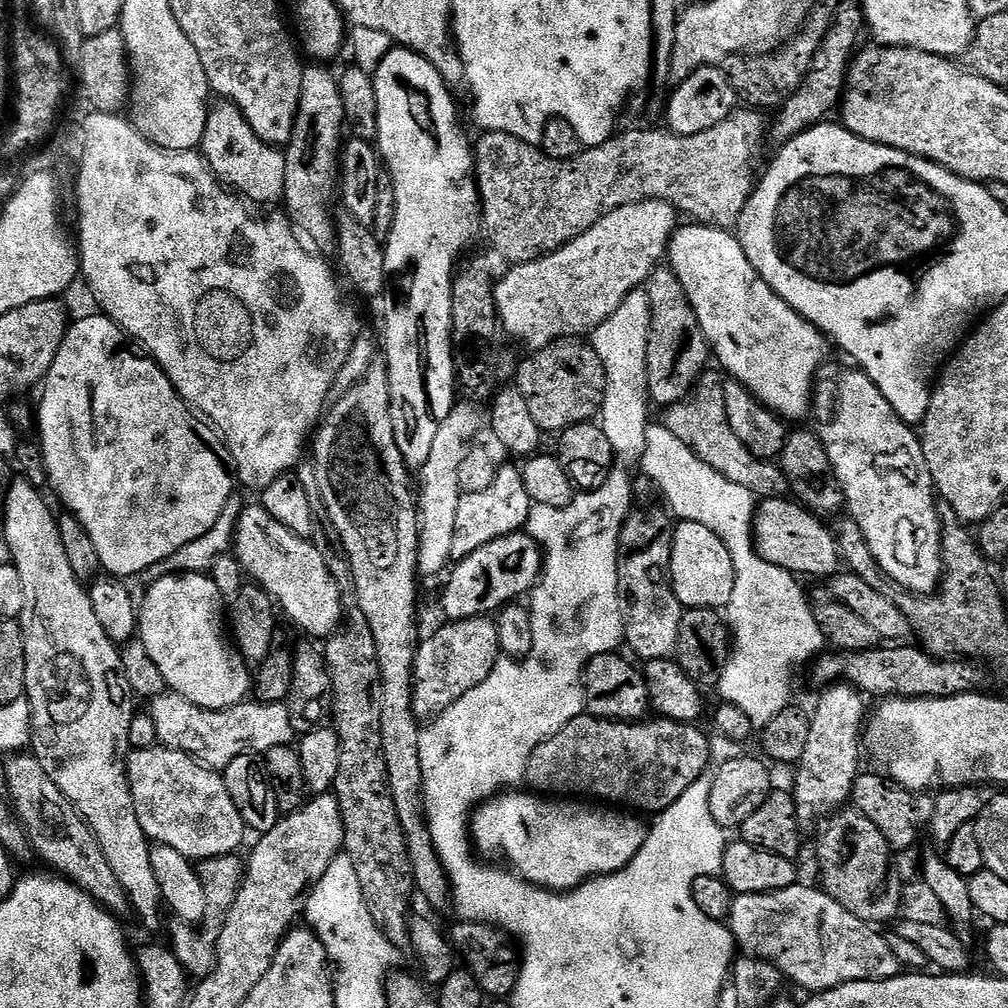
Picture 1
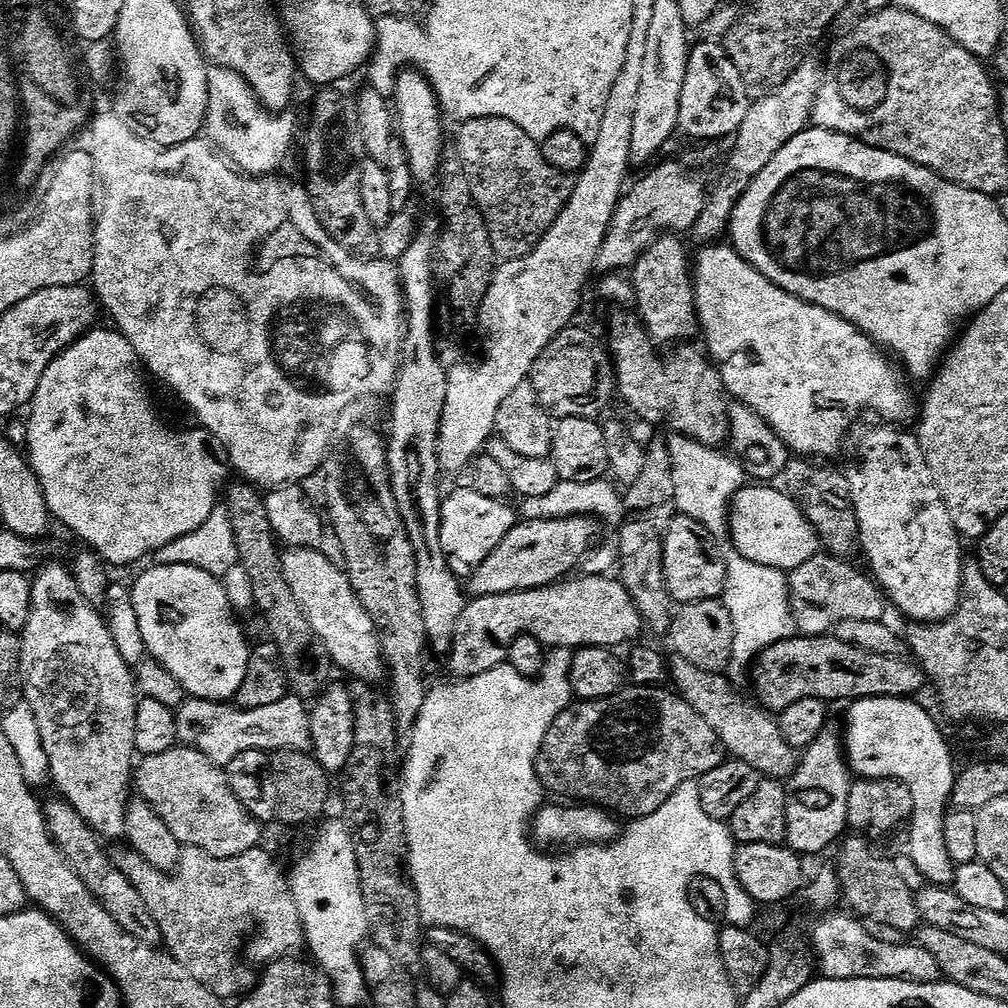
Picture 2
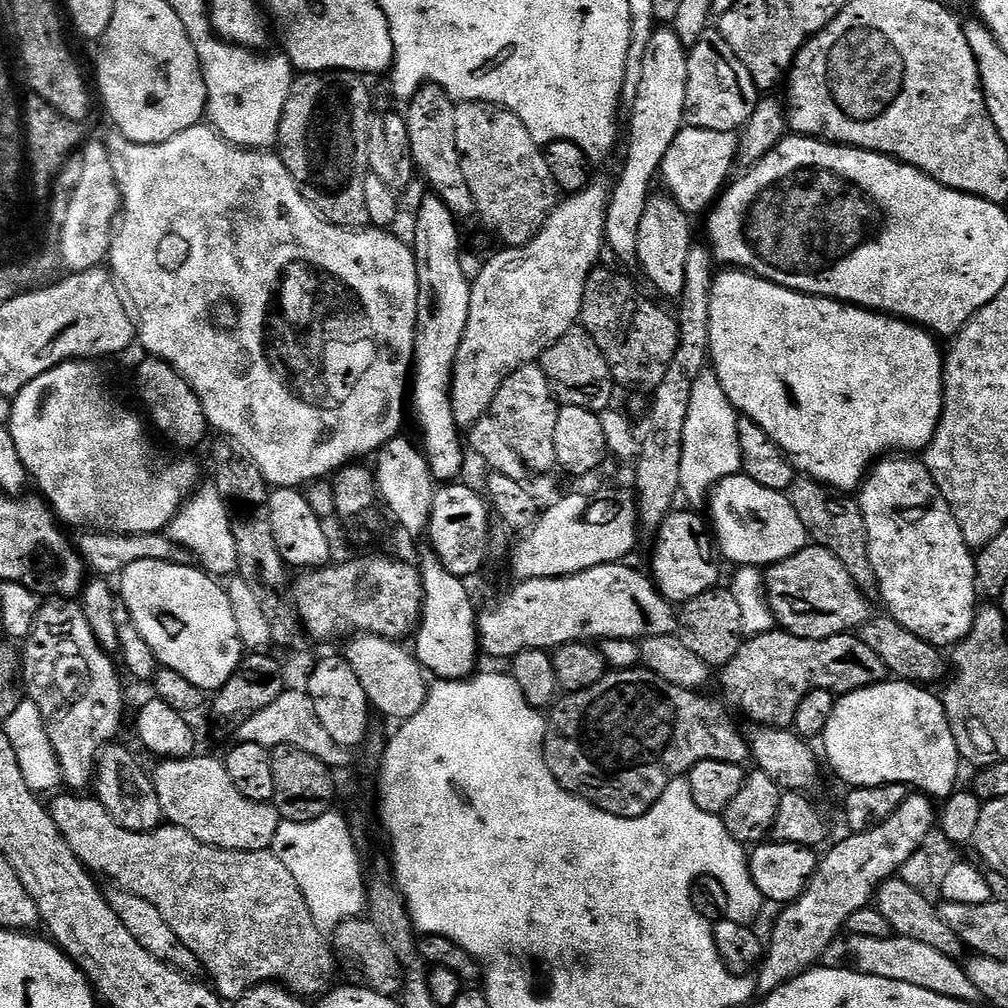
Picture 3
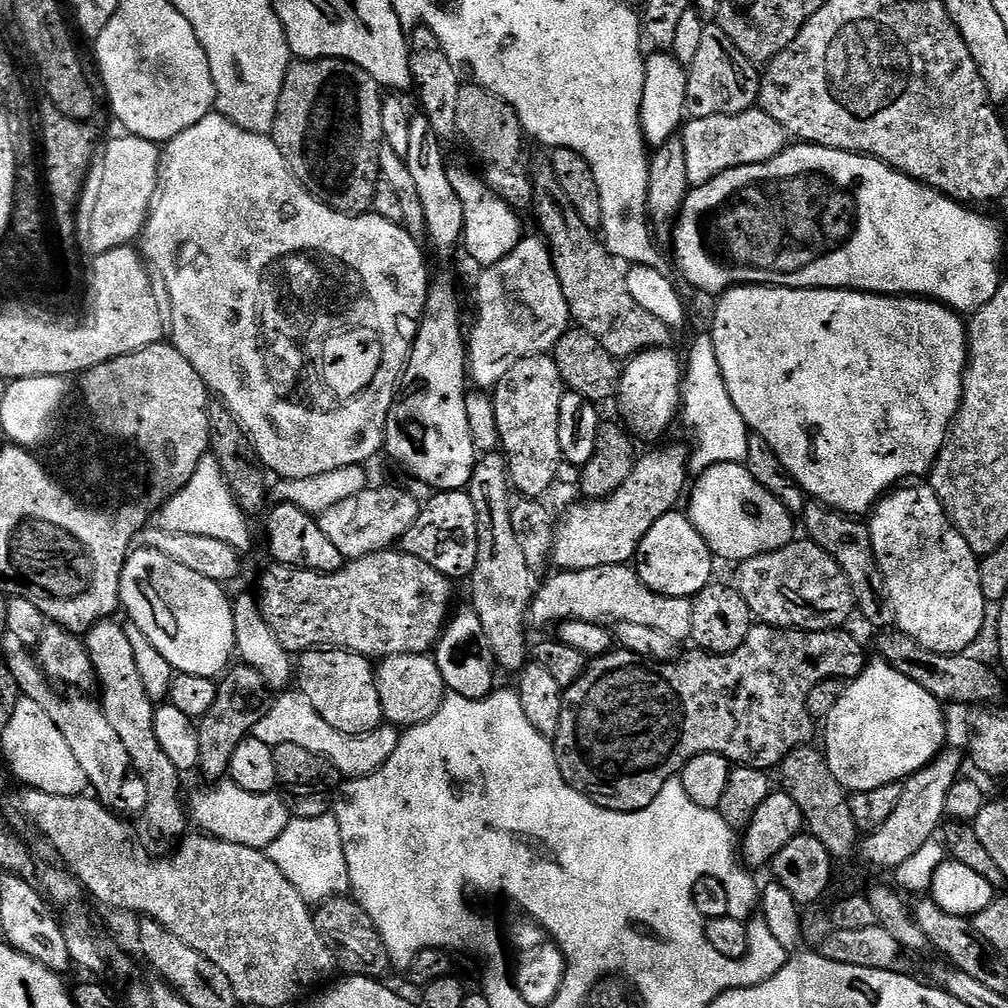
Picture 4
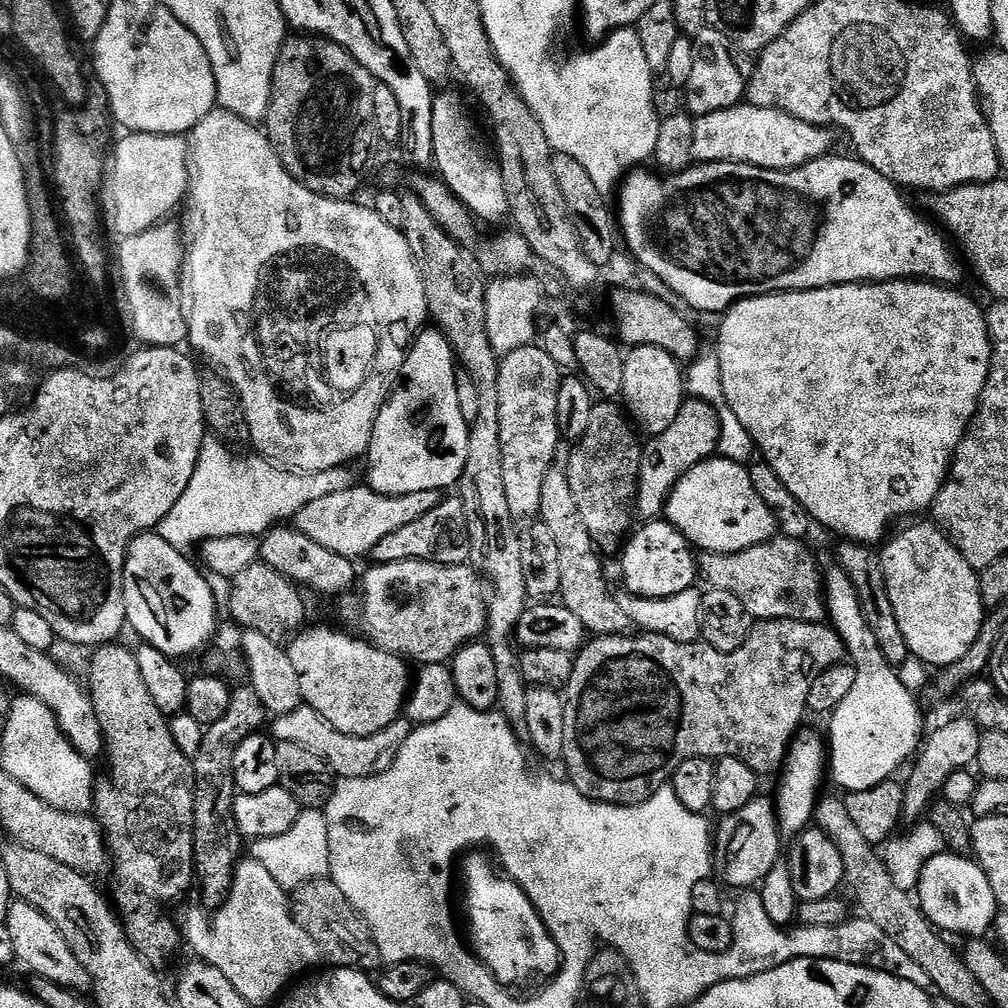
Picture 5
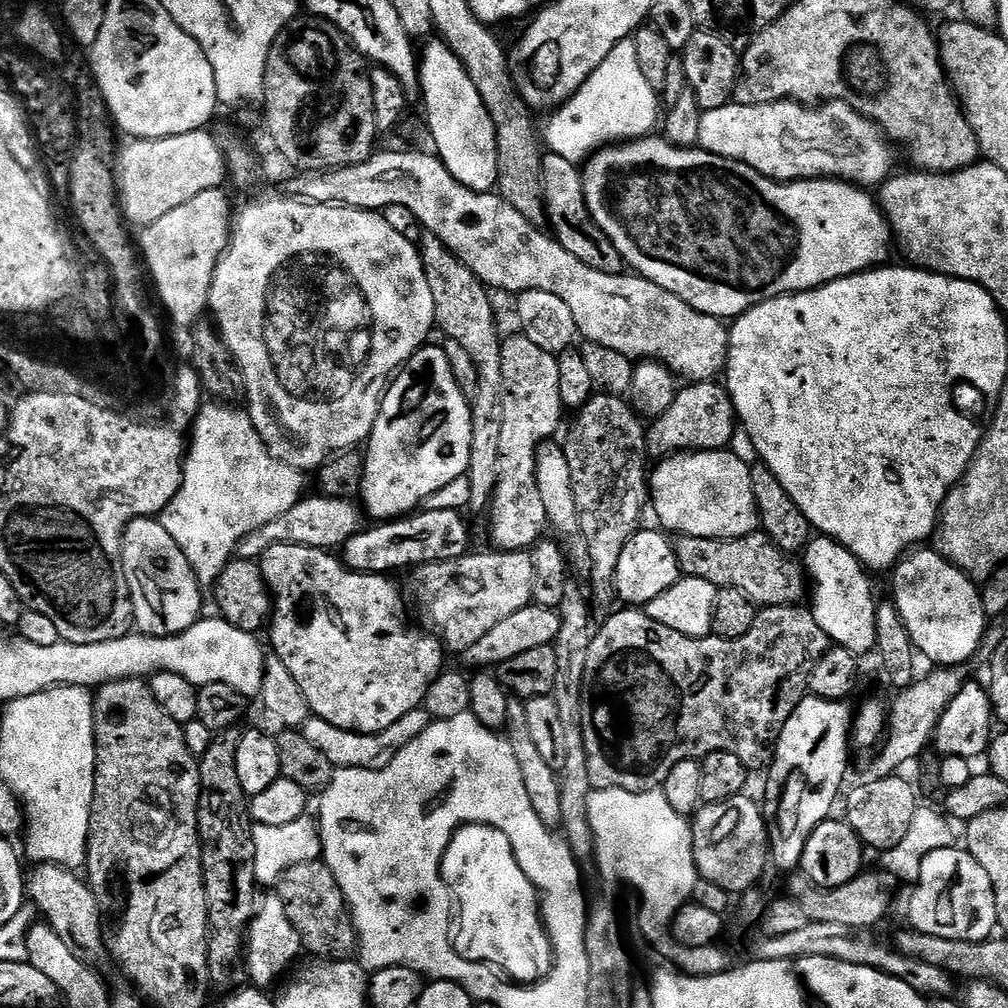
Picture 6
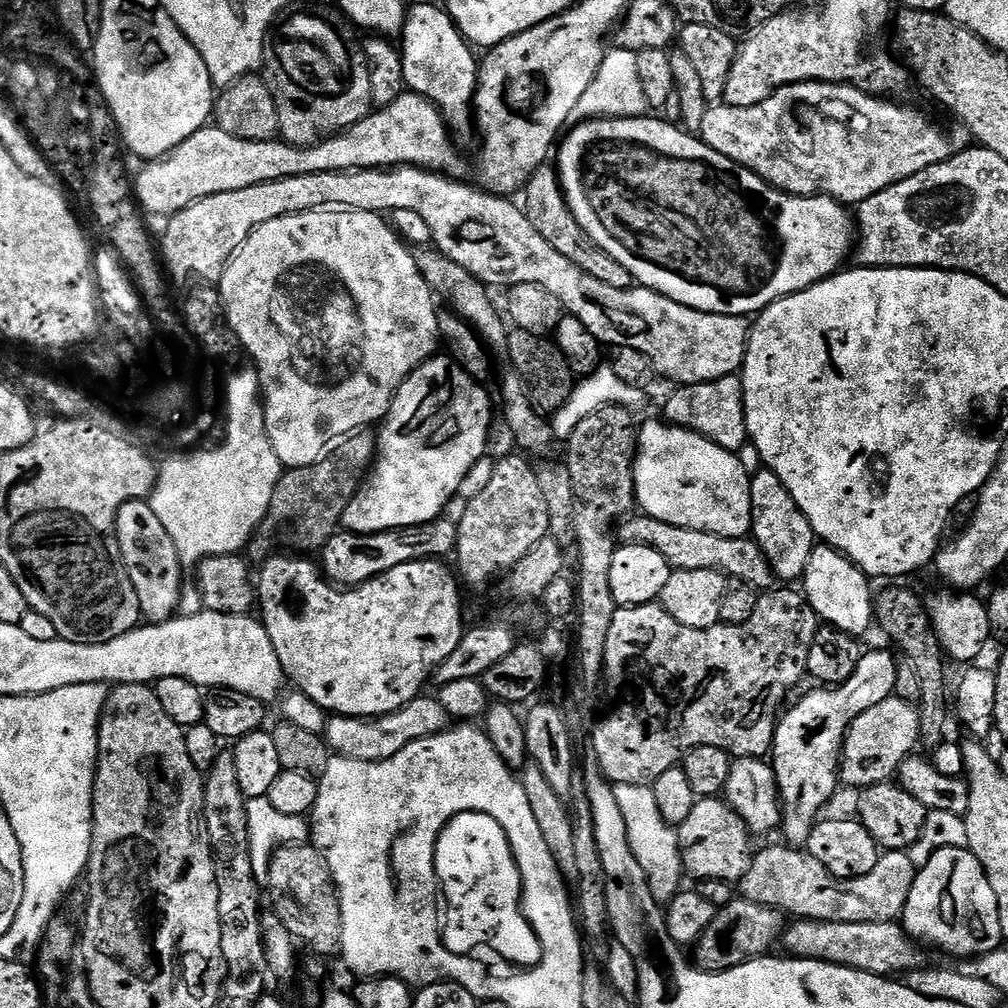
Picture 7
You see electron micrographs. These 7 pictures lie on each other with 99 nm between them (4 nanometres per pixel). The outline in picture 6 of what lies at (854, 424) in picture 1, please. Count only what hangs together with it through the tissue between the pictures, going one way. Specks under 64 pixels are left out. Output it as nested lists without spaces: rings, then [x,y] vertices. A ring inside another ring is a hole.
[[[920,546],[909,551],[900,563],[891,569],[892,588],[896,591],[894,603],[917,653],[925,656],[936,666],[964,666],[971,656],[975,657],[984,642],[984,634],[990,627],[990,617],[984,612],[981,589],[962,570],[955,568],[946,558],[936,553],[935,547]]]

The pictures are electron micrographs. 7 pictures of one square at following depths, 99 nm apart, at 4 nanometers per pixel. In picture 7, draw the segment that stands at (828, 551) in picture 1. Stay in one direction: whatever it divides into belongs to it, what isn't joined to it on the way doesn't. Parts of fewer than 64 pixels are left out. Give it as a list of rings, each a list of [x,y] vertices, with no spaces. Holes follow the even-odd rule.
[[[660,418],[639,425],[634,486],[639,511],[645,516],[658,518],[658,522],[670,522],[670,526],[702,530],[719,536],[747,537],[751,533],[750,475],[743,468],[740,456],[688,428],[678,428]]]

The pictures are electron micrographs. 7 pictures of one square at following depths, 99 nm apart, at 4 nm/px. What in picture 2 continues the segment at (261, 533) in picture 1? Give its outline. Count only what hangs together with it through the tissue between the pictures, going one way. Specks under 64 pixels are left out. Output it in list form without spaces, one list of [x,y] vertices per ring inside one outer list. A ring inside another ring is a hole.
[[[293,548],[285,551],[280,557],[280,568],[284,571],[286,586],[290,586],[294,598],[298,598],[298,606],[302,606],[302,610],[306,614],[306,622],[310,622],[310,626],[314,626],[314,634],[318,634],[318,638],[326,646],[333,665],[339,671],[341,668],[342,671],[349,672],[354,679],[360,680],[356,682],[363,682],[368,686],[379,685],[379,680],[385,679],[386,665],[376,624],[362,606],[355,590],[352,589],[347,571],[337,561],[336,565],[330,557],[323,556],[322,553],[323,551],[314,548]]]

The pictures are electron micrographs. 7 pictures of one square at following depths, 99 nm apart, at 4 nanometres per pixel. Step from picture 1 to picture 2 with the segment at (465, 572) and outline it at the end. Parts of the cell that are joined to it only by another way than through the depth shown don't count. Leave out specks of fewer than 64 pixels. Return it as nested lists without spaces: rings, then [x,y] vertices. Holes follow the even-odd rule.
[[[558,516],[555,518],[535,518],[525,522],[517,522],[510,534],[494,546],[494,550],[477,568],[471,569],[470,579],[466,588],[473,597],[493,596],[494,594],[510,594],[531,588],[546,588],[557,583],[561,578],[567,577],[572,567],[579,565],[593,551],[597,543],[596,535],[600,532],[601,521],[594,516]]]

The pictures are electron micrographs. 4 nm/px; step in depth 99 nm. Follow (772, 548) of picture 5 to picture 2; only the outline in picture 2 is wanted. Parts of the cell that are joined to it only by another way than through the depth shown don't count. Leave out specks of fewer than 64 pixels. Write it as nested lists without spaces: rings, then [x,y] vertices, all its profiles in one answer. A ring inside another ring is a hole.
[[[818,554],[810,558],[810,562],[802,562],[802,566],[788,576],[797,629],[806,636],[827,636],[835,630],[838,622],[846,622],[846,618],[861,622],[884,620],[886,597],[875,579],[864,572],[859,572],[847,559],[831,554]]]

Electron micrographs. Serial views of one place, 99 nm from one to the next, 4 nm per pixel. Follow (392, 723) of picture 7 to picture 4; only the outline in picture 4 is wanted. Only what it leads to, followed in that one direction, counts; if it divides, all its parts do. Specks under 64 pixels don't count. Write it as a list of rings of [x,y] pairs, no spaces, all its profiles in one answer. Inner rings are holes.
[[[288,690],[277,695],[269,703],[266,714],[262,714],[258,726],[254,726],[250,734],[258,738],[258,742],[266,742],[266,746],[272,749],[287,744],[302,746],[302,750],[310,750],[310,754],[327,760],[341,777],[344,775],[344,778],[348,780],[357,780],[374,774],[382,766],[386,766],[386,762],[390,762],[390,754],[398,750],[402,732],[401,729],[385,722],[379,728],[370,730],[361,736],[342,734],[334,730],[334,726],[330,726],[330,722],[326,722],[322,714],[314,710],[314,706],[308,704],[308,699],[300,691]]]

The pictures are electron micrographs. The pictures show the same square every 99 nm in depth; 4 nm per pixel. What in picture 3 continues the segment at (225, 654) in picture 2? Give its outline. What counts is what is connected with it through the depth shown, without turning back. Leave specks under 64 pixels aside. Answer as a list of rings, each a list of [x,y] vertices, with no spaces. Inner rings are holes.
[[[138,561],[126,566],[118,576],[119,599],[128,608],[134,626],[146,638],[154,650],[157,661],[170,670],[178,670],[182,678],[194,682],[206,694],[214,694],[240,668],[240,661],[246,655],[246,649],[238,634],[238,625],[234,622],[234,610],[230,610],[230,598],[223,587],[220,588],[200,568],[191,568],[183,562]]]

